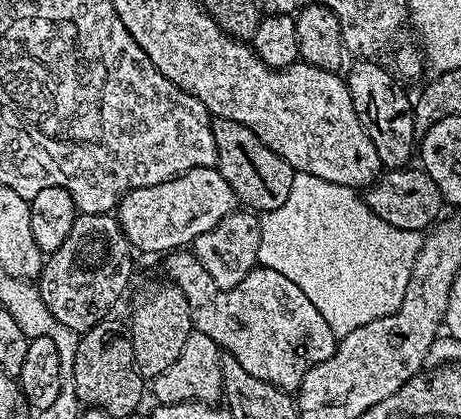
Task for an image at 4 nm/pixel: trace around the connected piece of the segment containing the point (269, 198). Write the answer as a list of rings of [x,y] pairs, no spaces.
[[[223,116],[211,119],[212,138],[216,138],[216,154],[218,173],[232,186],[234,199],[239,205],[265,214],[276,210],[276,206],[284,206],[288,194],[292,191],[294,168],[280,154],[276,154],[248,126],[240,122],[232,122]]]

